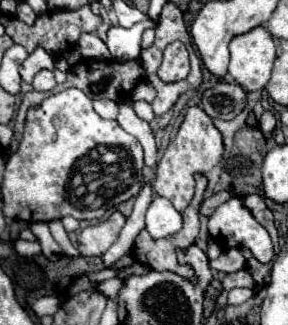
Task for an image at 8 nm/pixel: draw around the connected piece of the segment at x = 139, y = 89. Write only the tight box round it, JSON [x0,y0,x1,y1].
[132,81,156,103]

